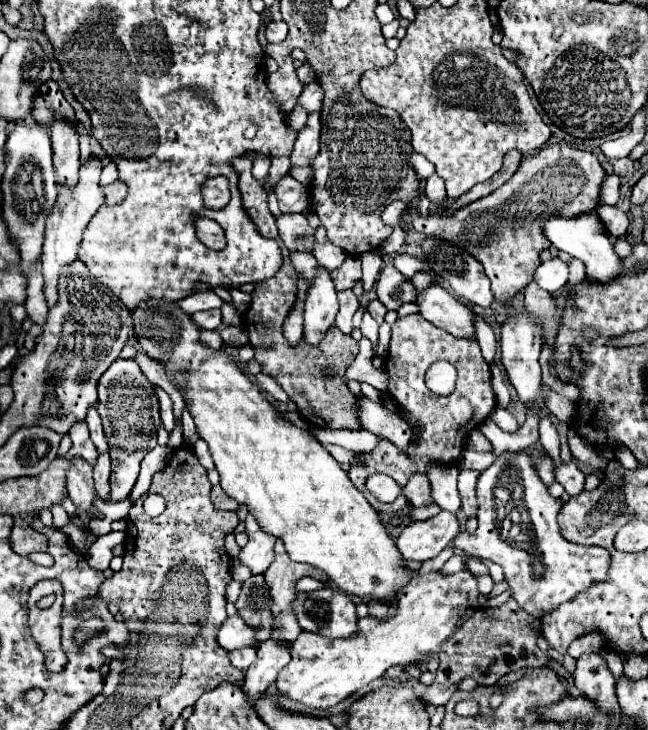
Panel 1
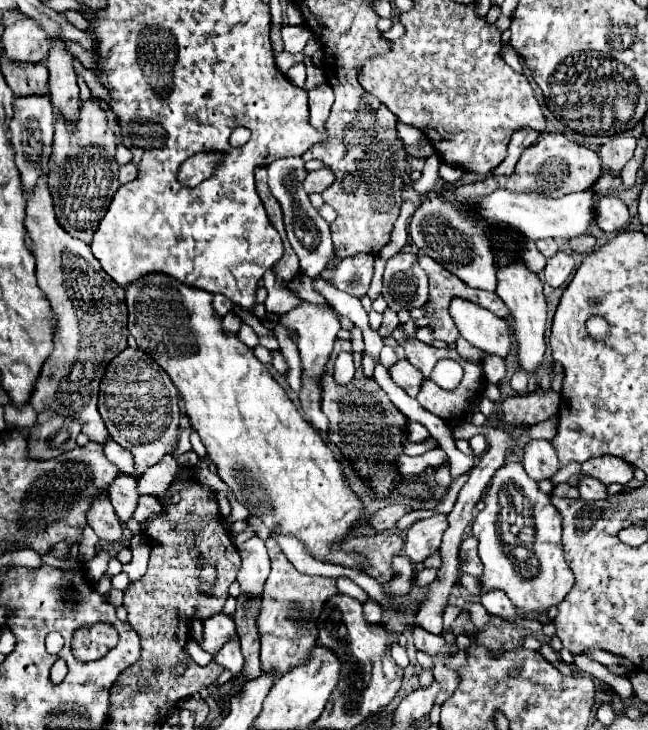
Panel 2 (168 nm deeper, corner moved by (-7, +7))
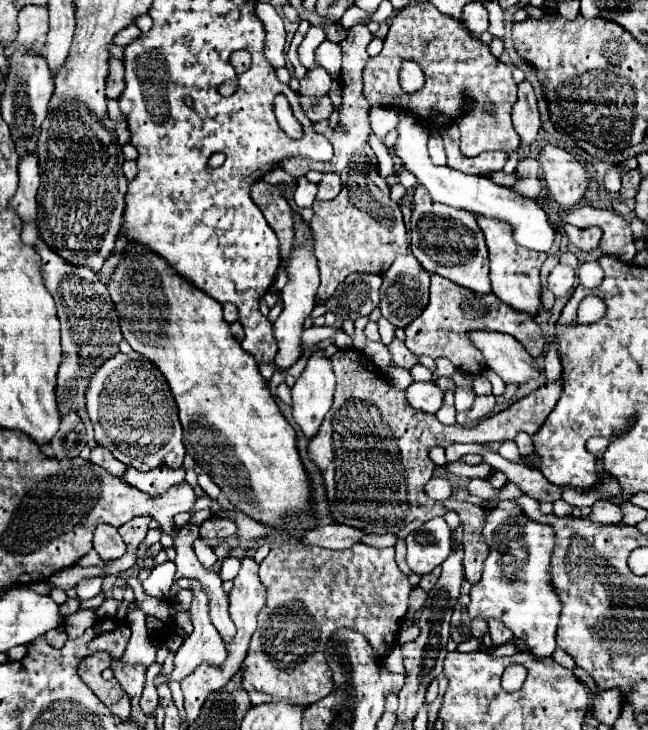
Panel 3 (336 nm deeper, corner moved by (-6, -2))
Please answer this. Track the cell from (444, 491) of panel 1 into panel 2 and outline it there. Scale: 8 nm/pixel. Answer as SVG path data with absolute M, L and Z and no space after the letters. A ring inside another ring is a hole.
M448 462L436 468L436 472L434 472L434 480L436 480L436 484L438 484L440 488L450 488L450 484L452 484L452 476L450 476L450 464L448 464Z

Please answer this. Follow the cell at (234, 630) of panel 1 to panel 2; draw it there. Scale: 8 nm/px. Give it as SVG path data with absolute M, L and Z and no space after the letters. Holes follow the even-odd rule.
M216 614L204 620L204 644L202 648L210 654L216 654L228 640L236 634L236 624L232 614Z

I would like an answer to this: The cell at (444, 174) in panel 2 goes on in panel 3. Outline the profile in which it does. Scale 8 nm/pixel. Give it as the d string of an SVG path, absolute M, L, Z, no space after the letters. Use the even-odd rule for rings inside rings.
M399 111L399 123L397 123L397 143L395 143L395 153L401 159L401 165L411 171L419 183L423 183L431 197L439 203L445 203L449 207L457 207L457 209L465 209L471 211L475 215L485 215L485 217L495 217L495 219L503 219L507 223L511 223L513 233L515 233L515 241L527 249L533 251L549 251L553 247L555 241L555 231L549 225L549 215L545 213L545 209L533 201L527 199L519 193L515 193L513 189L507 187L499 187L495 185L491 179L487 177L477 177L477 175L467 175L461 171L455 171L451 167L441 167L435 165L429 157L427 151L427 139L429 139L429 131L419 123L419 119L409 113L409 111Z

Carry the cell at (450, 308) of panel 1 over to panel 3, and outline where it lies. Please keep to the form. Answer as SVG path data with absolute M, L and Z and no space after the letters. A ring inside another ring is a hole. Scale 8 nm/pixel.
M481 331L471 333L471 341L477 345L477 349L481 349L489 369L493 369L505 383L523 385L529 379L539 377L539 367L515 337Z

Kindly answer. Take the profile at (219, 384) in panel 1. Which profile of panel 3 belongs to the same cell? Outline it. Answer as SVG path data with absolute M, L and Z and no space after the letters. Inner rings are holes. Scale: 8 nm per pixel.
M127 245L123 249L123 257L111 275L107 289L115 303L123 337L137 353L159 367L171 387L179 407L187 453L221 487L229 503L259 523L275 523L301 531L313 529L315 517L309 513L311 483L295 447L295 431L271 397L257 361L245 353L231 335L229 323L223 319L221 303L193 287L187 279L177 277L163 257L143 245Z

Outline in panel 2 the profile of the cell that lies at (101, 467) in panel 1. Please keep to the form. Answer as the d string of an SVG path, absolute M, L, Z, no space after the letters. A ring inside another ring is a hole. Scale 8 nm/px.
M120 472L108 488L110 488L108 496L110 496L110 502L112 502L118 518L122 522L126 522L128 518L132 518L136 504L138 504L138 496L140 496L136 490L136 480L132 476Z

